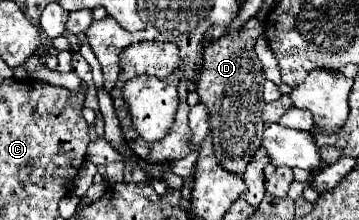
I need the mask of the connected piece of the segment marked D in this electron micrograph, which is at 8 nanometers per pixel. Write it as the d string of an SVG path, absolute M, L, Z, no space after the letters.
M252 18L244 30L236 30L232 34L224 34L216 42L210 42L204 52L202 52L202 64L200 64L200 74L196 78L196 94L200 96L200 104L206 106L208 110L208 124L212 132L212 144L214 144L214 156L218 158L220 166L232 174L244 174L248 162L252 160L254 152L262 146L262 132L264 132L264 122L262 122L262 110L264 110L264 72L262 64L254 52L254 44L262 34L262 23Z

